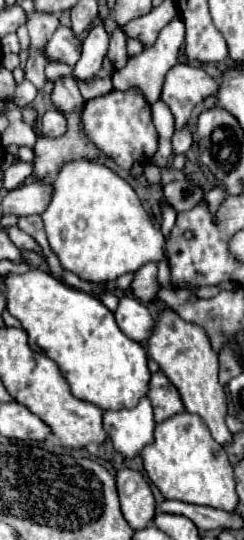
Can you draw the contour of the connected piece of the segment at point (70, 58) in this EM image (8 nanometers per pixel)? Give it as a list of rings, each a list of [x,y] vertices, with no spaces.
[[[60,26],[52,40],[46,46],[46,54],[58,62],[64,62],[68,66],[76,66],[76,62],[80,60],[80,48],[82,42],[78,40],[78,36],[72,32],[72,28],[68,26]]]

